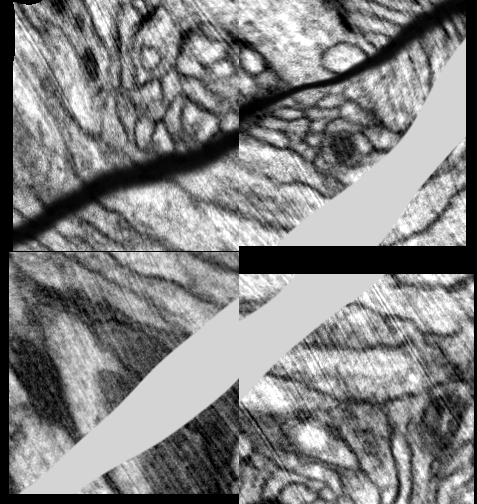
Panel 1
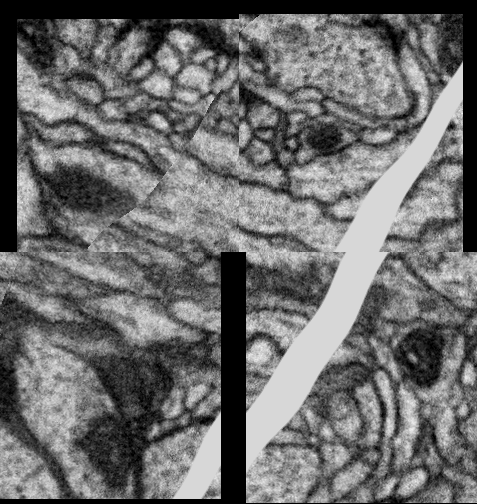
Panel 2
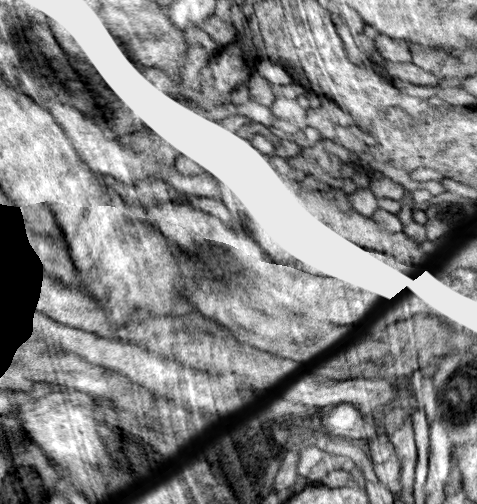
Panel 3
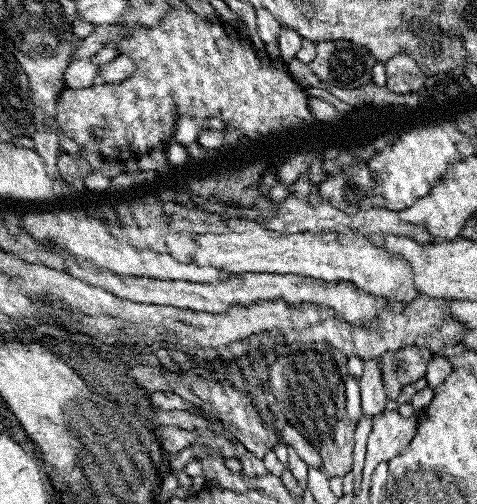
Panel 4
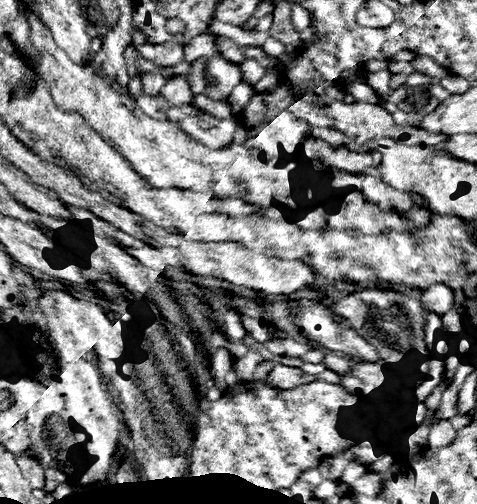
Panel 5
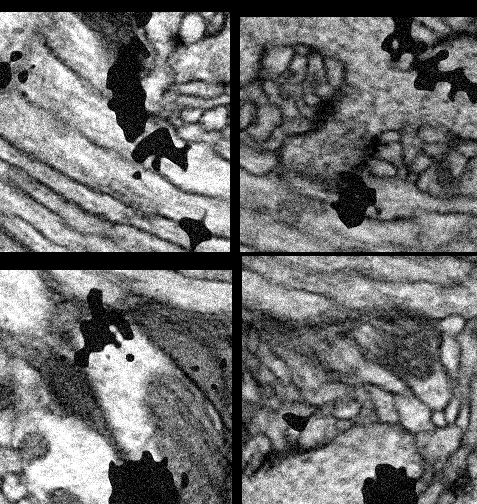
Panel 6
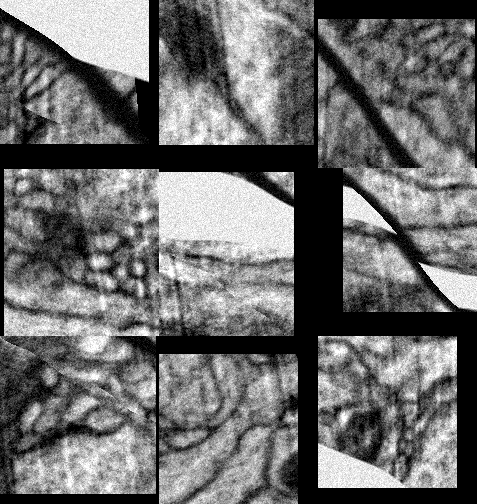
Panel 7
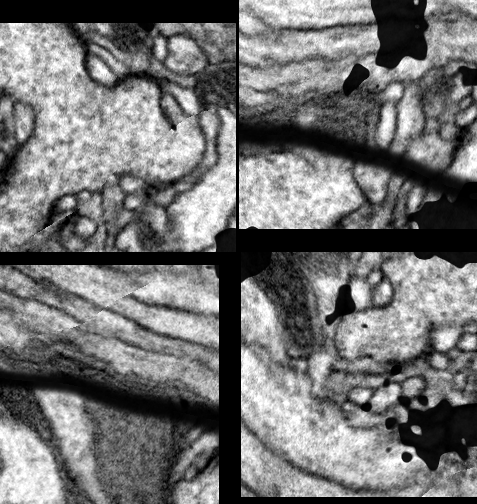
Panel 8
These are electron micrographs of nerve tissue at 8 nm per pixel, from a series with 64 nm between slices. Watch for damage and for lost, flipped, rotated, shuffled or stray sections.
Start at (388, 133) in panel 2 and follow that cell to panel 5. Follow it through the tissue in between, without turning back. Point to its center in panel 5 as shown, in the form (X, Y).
(456, 86)

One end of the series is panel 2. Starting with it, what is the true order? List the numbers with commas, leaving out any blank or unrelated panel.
2, 3, 7, 1, 5, 6, 8, 4

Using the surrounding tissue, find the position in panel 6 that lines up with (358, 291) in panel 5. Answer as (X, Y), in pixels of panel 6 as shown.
(380, 324)

